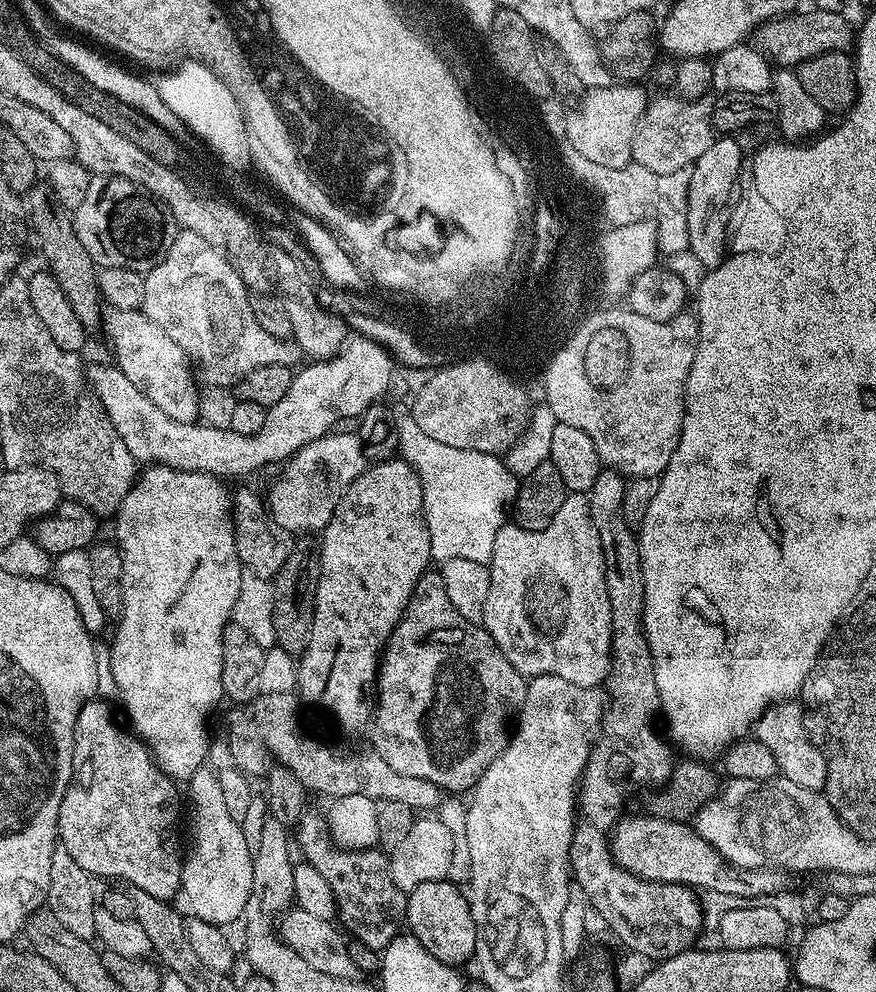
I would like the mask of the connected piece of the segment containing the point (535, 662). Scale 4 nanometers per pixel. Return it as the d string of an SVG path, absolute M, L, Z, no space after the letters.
M565 495L554 522L546 530L526 530L515 522L500 528L490 561L490 594L486 596L482 627L506 654L510 666L525 678L558 675L580 688L607 681L612 666L610 598L604 581L602 542L598 542L598 530L594 530L590 518L587 495Z

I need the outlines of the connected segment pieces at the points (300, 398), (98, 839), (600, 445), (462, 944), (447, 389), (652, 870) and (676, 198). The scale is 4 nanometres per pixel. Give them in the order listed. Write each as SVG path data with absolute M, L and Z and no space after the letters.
M353 335L345 340L344 346L339 348L335 356L330 357L329 360L305 363L305 368L293 375L290 390L286 390L286 394L282 394L282 398L265 411L262 430L250 437L238 436L227 426L211 428L208 424L200 424L201 422L183 424L162 414L162 410L158 410L158 406L154 406L154 402L150 402L150 398L146 398L146 394L142 394L142 390L138 390L138 386L130 382L130 378L126 378L119 368L111 363L108 364L87 365L86 379L93 396L100 401L100 406L112 423L118 438L122 438L126 450L130 450L135 460L144 466L163 466L182 472L204 472L208 476L229 478L228 476L248 476L251 472L266 467L267 464L283 465L306 443L314 442L331 433L339 419L363 416L379 401L376 399L387 390L388 383L392 380L394 360L379 344L364 336Z
M100 698L87 700L82 706L82 710L76 719L76 733L74 734L74 754L72 755L73 769L72 781L68 783L66 794L62 798L62 806L58 806L58 822L56 823L56 834L58 837L59 847L65 848L70 854L70 858L74 858L74 862L78 862L78 866L82 866L82 870L86 870L89 876L99 878L105 876L108 880L129 880L128 884L138 890L144 890L146 894L153 895L154 898L171 901L172 895L181 891L182 885L180 879L184 873L184 856L182 848L180 852L180 800L176 797L177 781L169 776L159 764L156 763L152 751L147 744L136 735L135 731L123 728L122 725L116 724L116 720L112 717L112 712L107 708L105 701Z
M624 306L608 307L605 312L596 312L589 320L582 321L576 333L553 352L543 369L543 399L559 423L578 426L578 430L590 434L590 442L594 442L601 461L609 469L625 478L659 478L680 436L680 424L684 421L684 387L690 374L690 362L694 362L700 331L692 314L681 314L673 320L651 320Z
M445 878L434 882L422 882L422 886L407 893L408 914L406 928L438 958L438 962L461 966L476 955L476 923L468 905L467 895L456 888L451 879Z
M464 358L460 361L461 364L449 363L429 375L432 377L421 386L420 393L412 404L411 423L416 424L422 434L430 434L430 438L435 438L445 446L485 452L490 456L507 453L529 426L530 405L528 406L527 390L522 385L515 384L503 372L503 367L484 358Z
M643 814L644 816L623 815L610 830L608 848L612 851L612 863L624 872L634 874L643 880L656 880L660 884L687 884L693 890L705 888L720 896L744 896L740 898L771 898L783 893L785 873L771 868L739 868L729 860L724 860L716 851L701 840L695 831L679 828L677 821L663 816Z
M635 162L625 171L604 172L604 184L600 184L600 188L604 188L604 194L608 195L609 216L621 223L652 216L661 223L659 251L668 258L673 258L680 252L687 252L686 198L691 173L691 168L683 168L674 170L674 174L654 174L654 170L640 168Z

